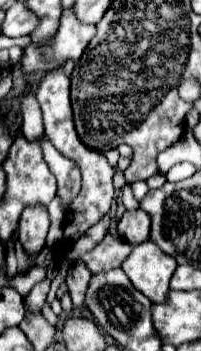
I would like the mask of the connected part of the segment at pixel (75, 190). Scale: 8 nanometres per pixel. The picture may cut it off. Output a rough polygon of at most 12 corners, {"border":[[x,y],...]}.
{"border":[[41,140],[45,162],[57,178],[57,196],[67,210],[81,188],[81,172]]}

